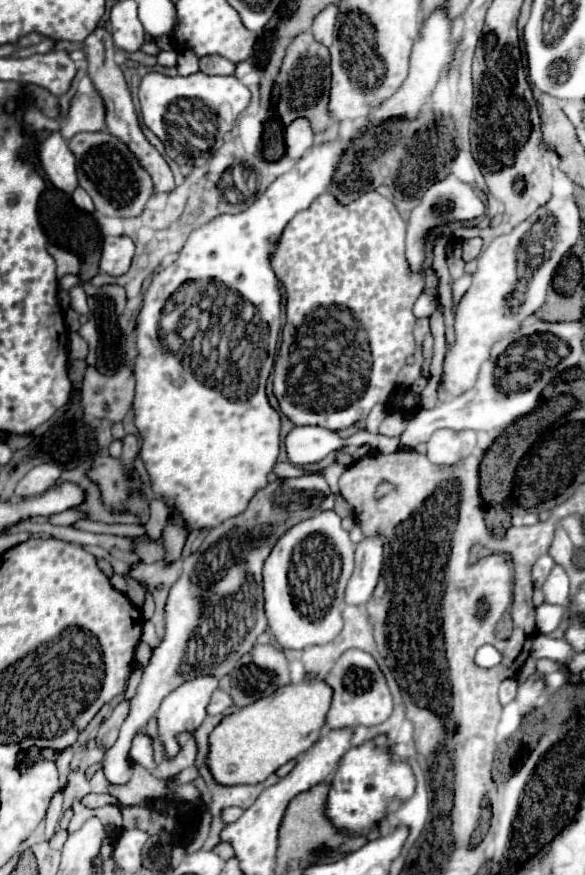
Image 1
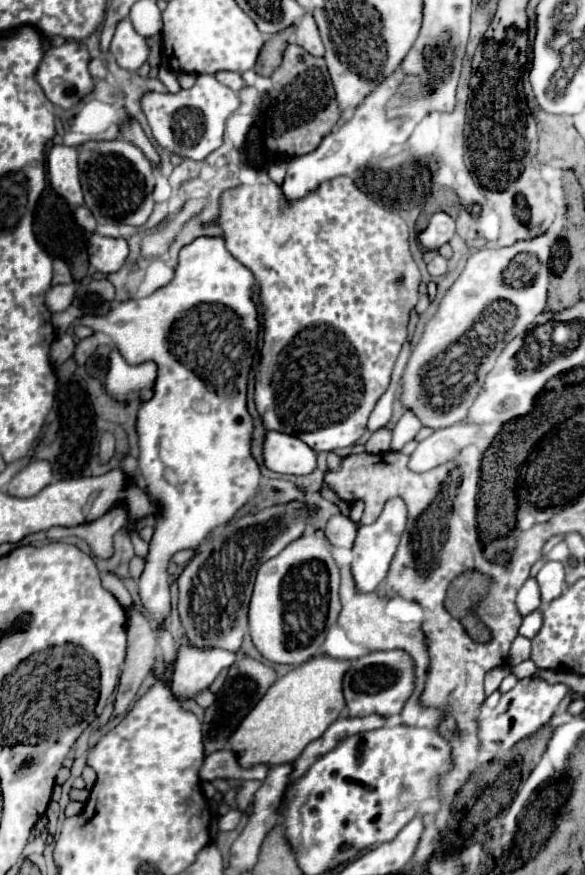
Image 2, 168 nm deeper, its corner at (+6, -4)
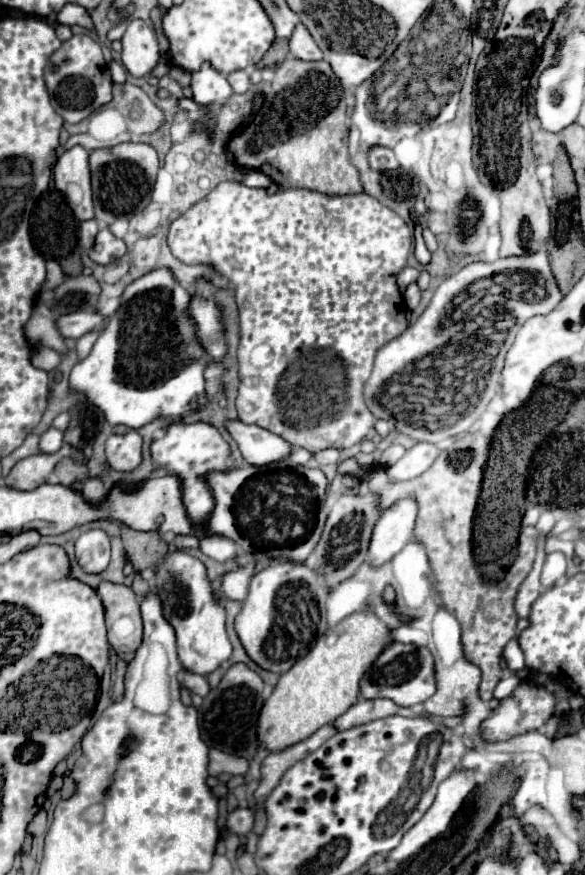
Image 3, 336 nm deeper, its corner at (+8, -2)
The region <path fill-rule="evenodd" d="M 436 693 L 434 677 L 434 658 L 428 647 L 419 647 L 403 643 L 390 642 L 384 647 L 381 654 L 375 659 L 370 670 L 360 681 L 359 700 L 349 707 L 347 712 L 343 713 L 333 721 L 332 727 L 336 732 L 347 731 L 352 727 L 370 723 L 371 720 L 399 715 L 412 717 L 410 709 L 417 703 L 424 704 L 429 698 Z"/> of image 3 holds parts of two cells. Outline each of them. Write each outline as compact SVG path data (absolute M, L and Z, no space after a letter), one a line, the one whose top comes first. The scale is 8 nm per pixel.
M390 642L360 681L359 699L389 699L398 707L424 704L436 693L434 658L428 647Z
M359 699L355 704L349 707L347 712L333 721L332 727L336 729L336 732L342 732L352 727L358 727L358 725L370 723L371 720L386 718L393 715L412 717L412 713L410 709L398 707L389 699Z

